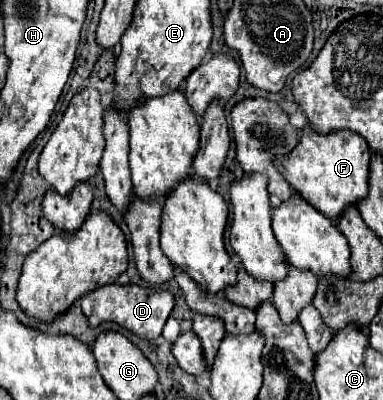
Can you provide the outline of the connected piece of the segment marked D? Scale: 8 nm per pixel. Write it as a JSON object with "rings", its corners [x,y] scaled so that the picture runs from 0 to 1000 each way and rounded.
{"rings":[[[277,710],[214,740],[214,780],[230,790],[230,810],[251,815],[266,800],[308,805],[313,815],[334,820],[355,840],[376,850],[402,850],[418,840],[449,770],[454,770],[454,735],[444,725],[397,725],[360,710]]]}

